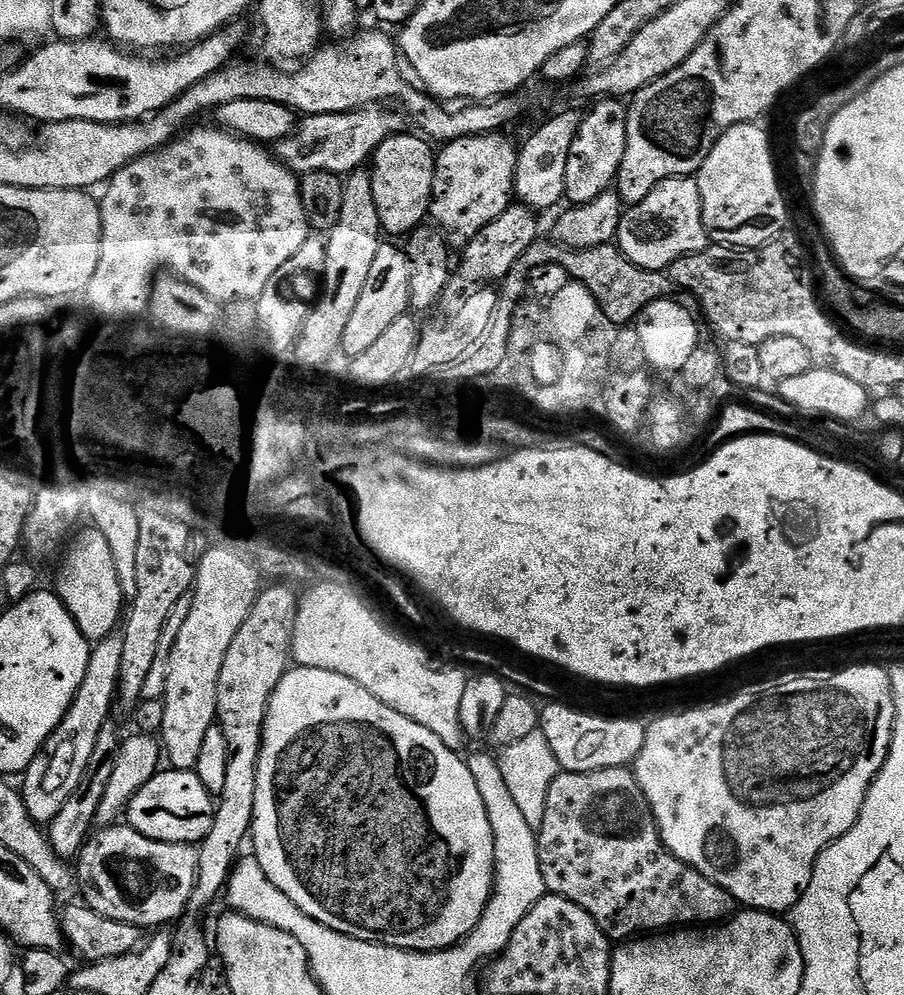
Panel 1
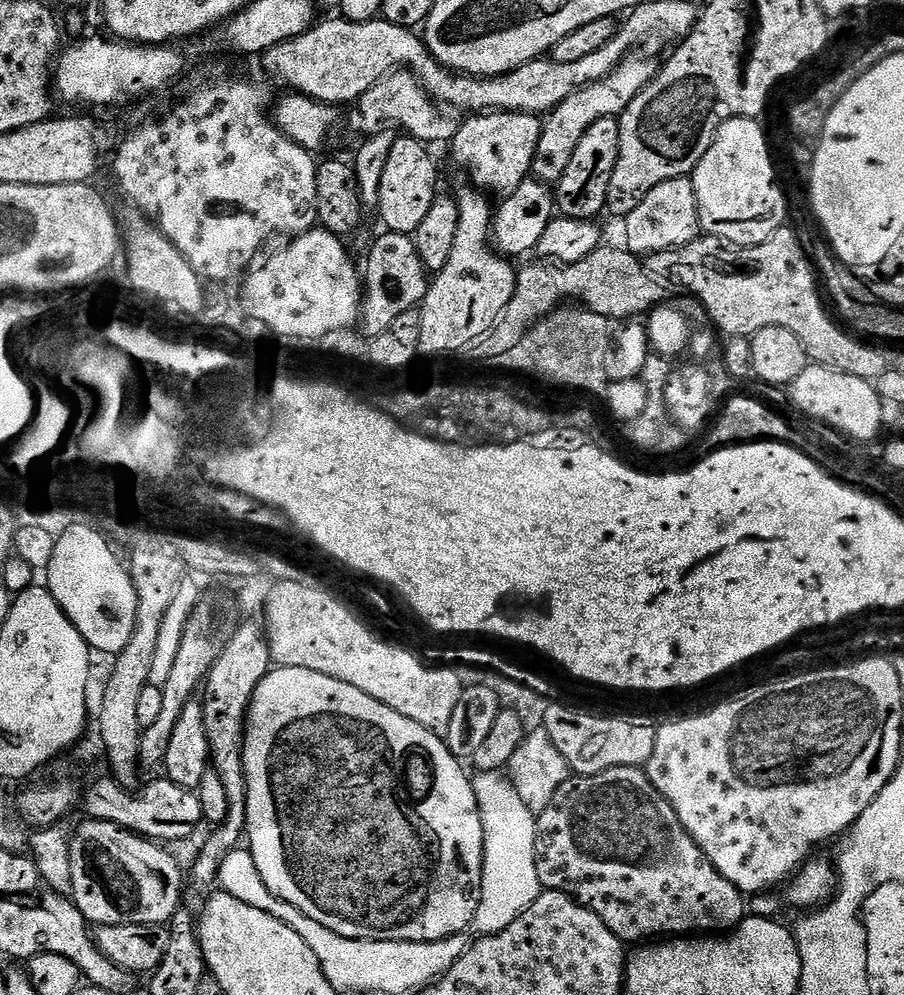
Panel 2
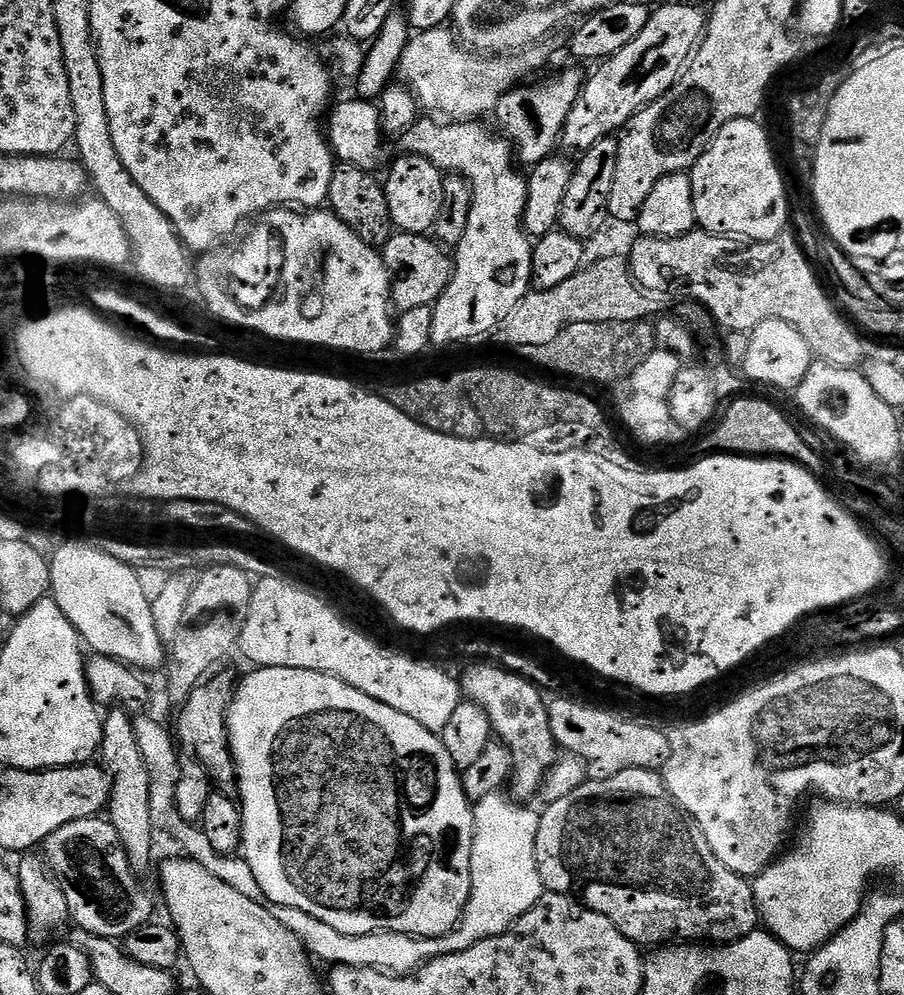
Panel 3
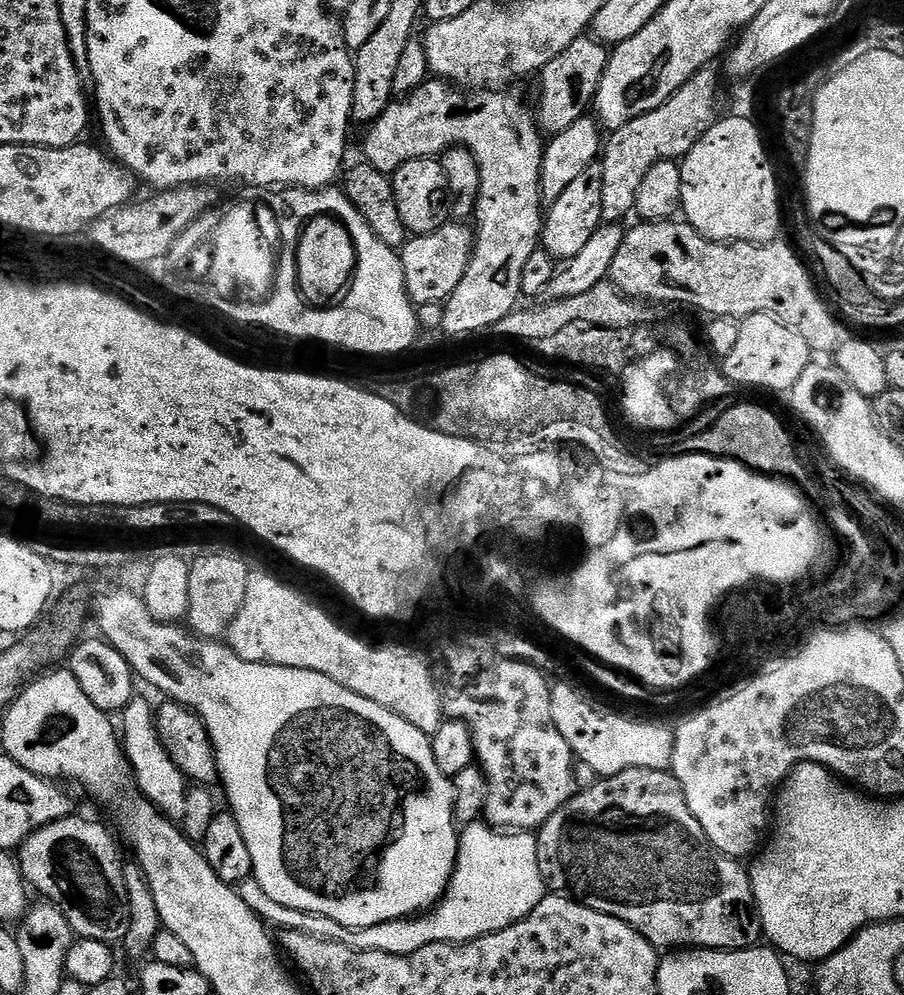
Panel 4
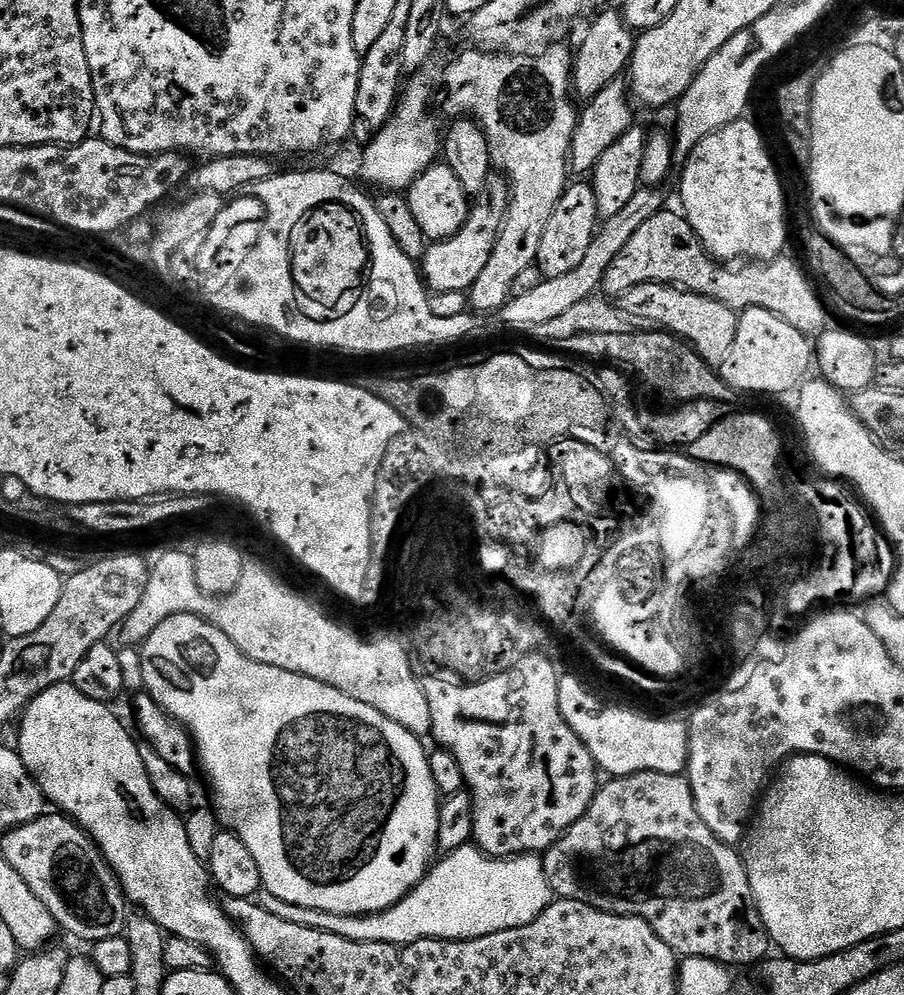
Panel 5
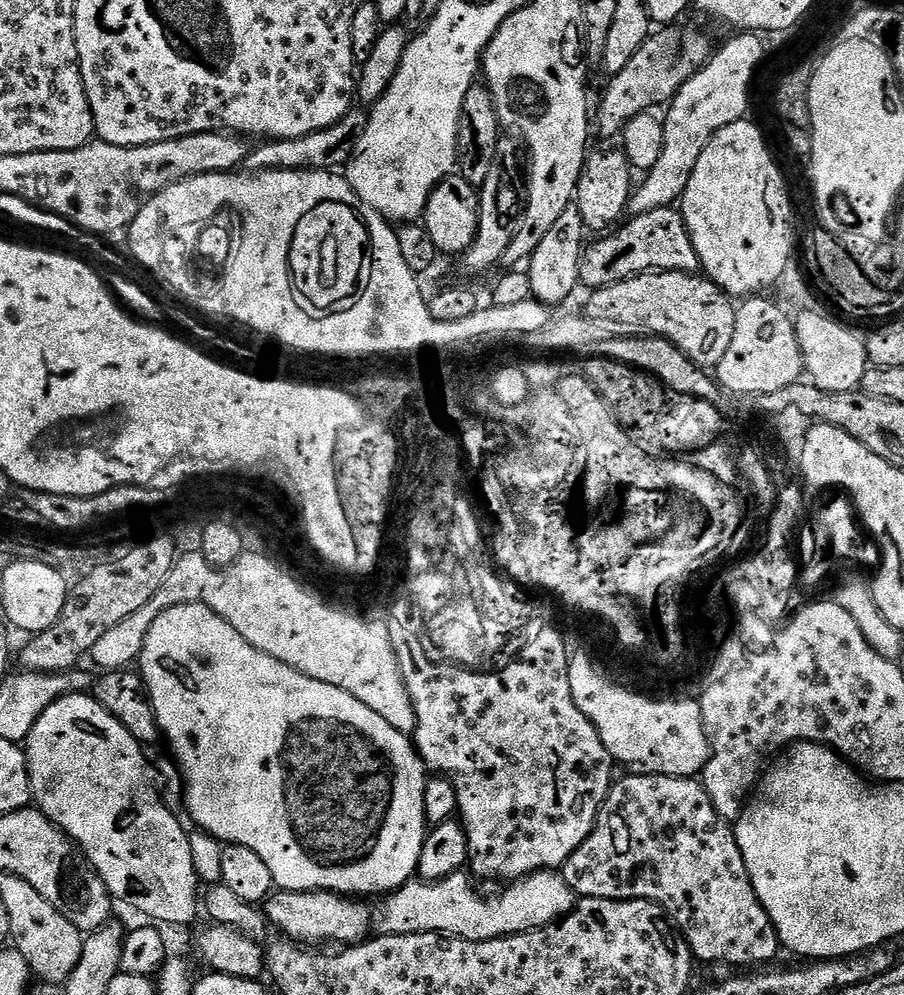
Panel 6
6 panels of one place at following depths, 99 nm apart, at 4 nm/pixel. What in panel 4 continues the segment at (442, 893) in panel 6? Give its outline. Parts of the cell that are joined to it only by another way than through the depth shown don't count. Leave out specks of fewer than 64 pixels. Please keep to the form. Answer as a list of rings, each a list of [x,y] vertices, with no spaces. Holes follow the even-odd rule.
[[[477,822],[463,825],[456,869],[440,903],[406,920],[391,920],[369,928],[343,928],[325,916],[290,910],[290,906],[274,902],[254,878],[243,880],[238,891],[254,915],[269,925],[277,924],[277,929],[314,934],[354,950],[382,950],[386,954],[409,956],[434,942],[465,944],[467,940],[506,930],[514,922],[525,920],[530,910],[542,902],[546,885],[538,866],[536,837],[531,831],[512,830],[505,834],[487,822]]]

